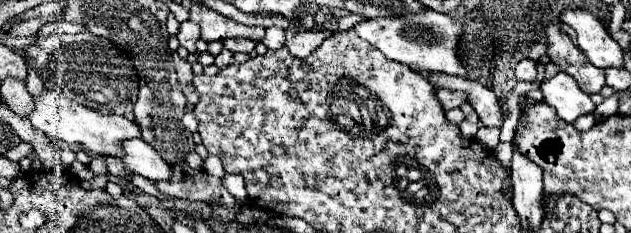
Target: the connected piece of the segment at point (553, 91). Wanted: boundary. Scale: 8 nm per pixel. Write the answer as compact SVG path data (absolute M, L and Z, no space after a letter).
M566 73L544 79L540 83L540 91L544 95L544 103L554 107L558 117L568 123L574 123L576 117L594 111L594 103L590 101L590 97Z

